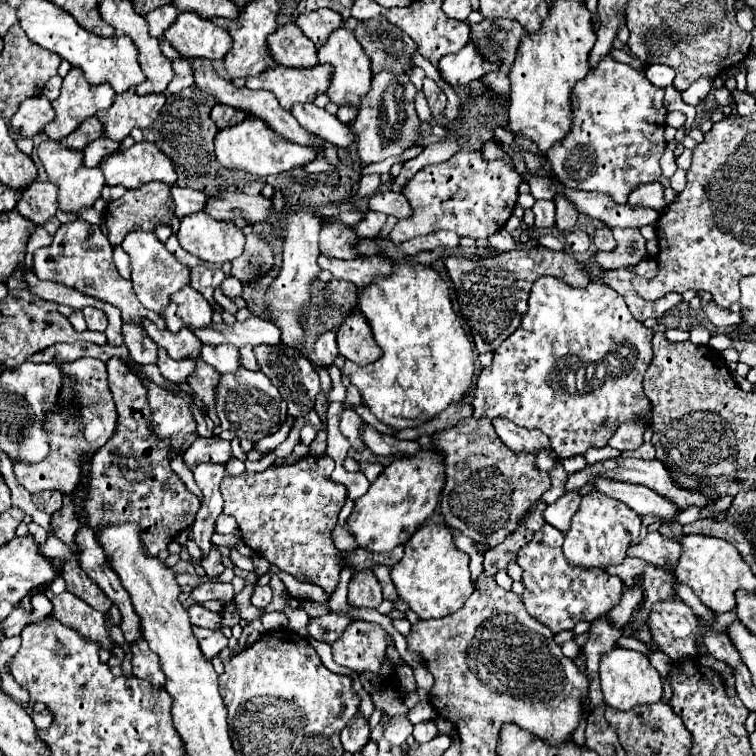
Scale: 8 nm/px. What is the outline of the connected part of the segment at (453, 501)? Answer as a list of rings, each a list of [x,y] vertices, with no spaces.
[[[461,419],[457,425],[437,431],[433,449],[445,459],[447,483],[441,491],[441,513],[445,521],[489,549],[503,543],[515,531],[527,509],[549,489],[547,471],[535,467],[533,453],[513,453],[501,443],[489,419]]]

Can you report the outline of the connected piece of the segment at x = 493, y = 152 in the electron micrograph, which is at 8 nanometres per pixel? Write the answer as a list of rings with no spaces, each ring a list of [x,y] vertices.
[[[485,141],[485,143],[481,143],[481,155],[483,155],[483,157],[489,157],[489,159],[493,159],[493,157],[505,157],[505,161],[511,163],[509,155],[505,155],[493,141]]]

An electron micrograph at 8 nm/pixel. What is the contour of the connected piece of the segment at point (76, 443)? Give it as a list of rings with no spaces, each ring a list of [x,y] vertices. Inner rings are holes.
[[[81,357],[73,363],[59,365],[63,377],[69,377],[73,383],[75,399],[63,401],[63,397],[57,397],[53,415],[45,417],[41,429],[49,435],[49,457],[45,457],[39,463],[25,463],[25,461],[13,461],[13,471],[17,481],[29,491],[29,493],[41,493],[45,489],[57,489],[61,493],[71,493],[79,483],[83,475],[83,459],[91,457],[105,441],[113,435],[113,429],[117,425],[117,409],[113,405],[113,397],[107,387],[107,367],[99,359]]]

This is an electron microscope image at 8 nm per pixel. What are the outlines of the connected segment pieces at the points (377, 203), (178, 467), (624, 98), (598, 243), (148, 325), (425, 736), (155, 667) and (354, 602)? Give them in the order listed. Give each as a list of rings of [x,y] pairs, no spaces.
[[[381,191],[369,197],[367,207],[371,211],[381,211],[385,215],[395,215],[397,219],[409,217],[409,203],[405,201],[403,193],[393,193],[393,191]]]
[[[177,455],[177,457],[171,461],[171,469],[181,477],[181,481],[187,485],[187,489],[189,489],[193,495],[197,495],[197,497],[201,499],[201,491],[197,489],[197,483],[193,481],[193,473],[191,473],[191,469],[185,467],[181,461],[183,461],[181,455]]]
[[[607,53],[593,69],[589,69],[585,79],[575,83],[571,111],[573,119],[569,133],[545,153],[545,157],[549,157],[555,177],[565,187],[577,191],[601,191],[611,195],[619,203],[627,203],[627,195],[637,185],[657,181],[657,177],[661,175],[659,159],[665,151],[663,131],[667,111],[663,107],[663,89],[649,85],[643,73],[627,63],[615,61],[611,53]]]
[[[609,227],[597,229],[597,231],[595,231],[595,237],[593,237],[593,243],[595,243],[595,247],[601,249],[601,251],[615,251],[615,247],[617,247],[617,243],[615,243],[613,233],[611,233]]]
[[[143,321],[143,327],[147,331],[147,335],[161,345],[169,357],[173,359],[183,359],[183,357],[193,357],[197,359],[197,349],[201,349],[201,341],[197,341],[197,337],[193,337],[193,331],[183,327],[179,333],[171,333],[169,329],[157,329],[155,323],[151,321]]]
[[[422,721],[414,726],[413,736],[417,742],[423,744],[430,741],[438,734],[438,729],[434,722]]]
[[[139,641],[137,645],[131,647],[131,653],[133,653],[133,659],[131,659],[133,675],[137,679],[145,679],[145,681],[161,687],[165,683],[165,675],[161,673],[157,655],[149,649],[149,645],[145,645],[145,641]]]
[[[359,571],[349,581],[349,605],[351,607],[377,607],[383,601],[381,585],[373,571]]]

